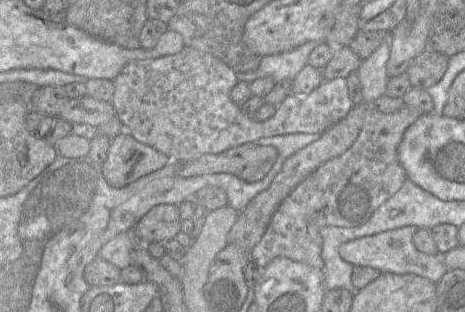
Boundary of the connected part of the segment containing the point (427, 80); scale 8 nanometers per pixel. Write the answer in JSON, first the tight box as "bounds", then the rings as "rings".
{"bounds":[407,49,449,90],"rings":[[[431,49],[415,57],[407,68],[407,75],[412,87],[423,90],[436,85],[447,71],[449,57]]]}

